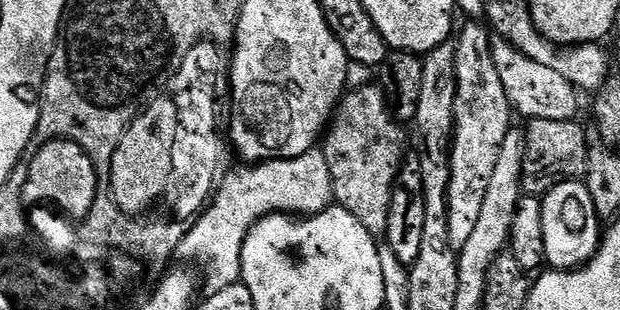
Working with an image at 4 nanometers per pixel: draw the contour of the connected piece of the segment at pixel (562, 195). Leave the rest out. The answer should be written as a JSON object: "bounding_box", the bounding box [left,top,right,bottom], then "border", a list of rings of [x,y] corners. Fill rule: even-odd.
{"bounding_box":[542,181,602,271],"border":[[[580,181],[559,183],[543,196],[542,203],[544,212],[542,241],[545,264],[558,271],[570,271],[583,267],[592,258],[602,229],[601,220],[596,218],[594,201],[590,201],[587,186]]]}

